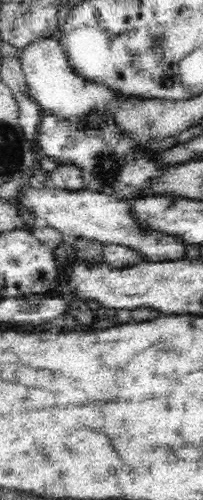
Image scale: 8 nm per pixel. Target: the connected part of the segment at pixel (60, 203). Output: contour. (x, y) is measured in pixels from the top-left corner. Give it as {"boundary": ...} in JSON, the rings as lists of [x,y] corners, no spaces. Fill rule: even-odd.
{"boundary":[[[24,184],[24,188],[18,192],[18,204],[24,206],[30,214],[34,214],[38,220],[46,222],[46,227],[50,226],[54,230],[61,232],[67,239],[86,239],[101,242],[102,244],[117,244],[129,246],[142,254],[141,258],[148,262],[164,262],[165,260],[180,260],[185,258],[186,245],[180,241],[176,242],[176,237],[172,238],[144,238],[144,234],[136,234],[132,230],[132,213],[128,214],[128,201],[121,201],[116,197],[109,197],[107,194],[93,193],[91,190],[76,190],[70,192],[62,190],[60,187],[51,187],[40,184],[40,188],[32,188],[32,184]]]}

